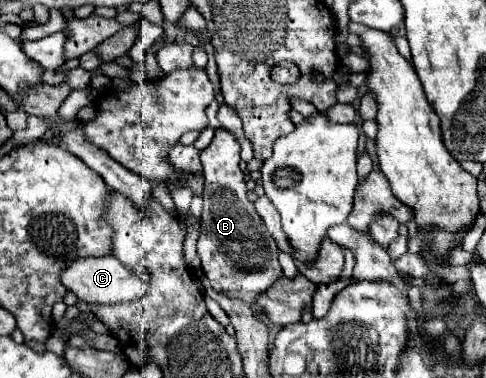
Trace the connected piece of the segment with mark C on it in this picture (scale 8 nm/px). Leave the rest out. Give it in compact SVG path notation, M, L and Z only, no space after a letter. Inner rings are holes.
M103 256L103 258L83 258L71 262L61 272L61 284L73 292L77 298L93 304L117 304L117 302L133 302L143 296L143 292L149 288L147 280L141 280L133 272L129 272L115 256Z

